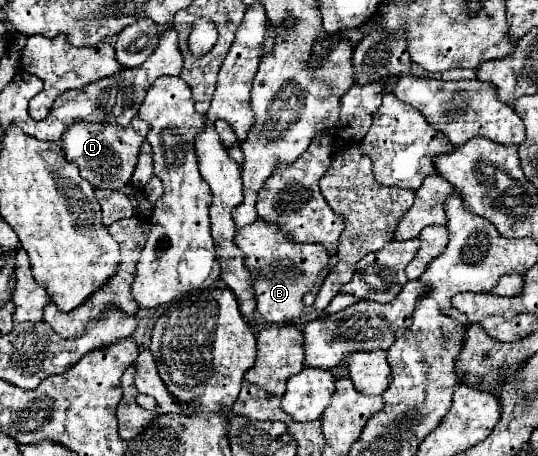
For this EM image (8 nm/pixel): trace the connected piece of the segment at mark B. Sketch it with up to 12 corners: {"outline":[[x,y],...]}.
{"outline":[[256,219],[236,233],[266,323],[302,315],[328,265]]}

